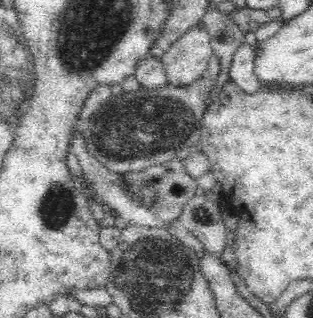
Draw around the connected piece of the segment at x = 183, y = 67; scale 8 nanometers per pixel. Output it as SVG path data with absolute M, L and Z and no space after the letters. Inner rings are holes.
M195 25L174 41L159 60L168 83L179 87L192 84L205 74L213 53L207 29Z

